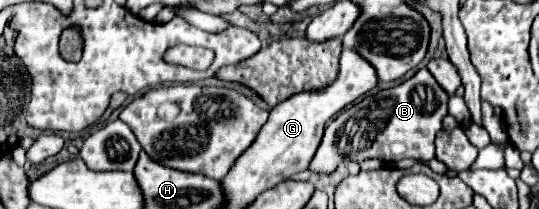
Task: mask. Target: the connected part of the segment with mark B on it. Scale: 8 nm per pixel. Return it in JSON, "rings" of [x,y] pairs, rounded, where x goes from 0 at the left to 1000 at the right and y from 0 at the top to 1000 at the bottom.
{"rings":[[[783,325],[753,392],[694,459],[675,459],[668,488],[612,574],[571,813],[583,833],[616,833],[638,746],[657,775],[683,756],[701,756],[709,775],[735,775],[746,756],[801,766],[805,651],[816,622],[820,565],[831,545],[827,498],[831,450],[816,421],[805,364]]]}

